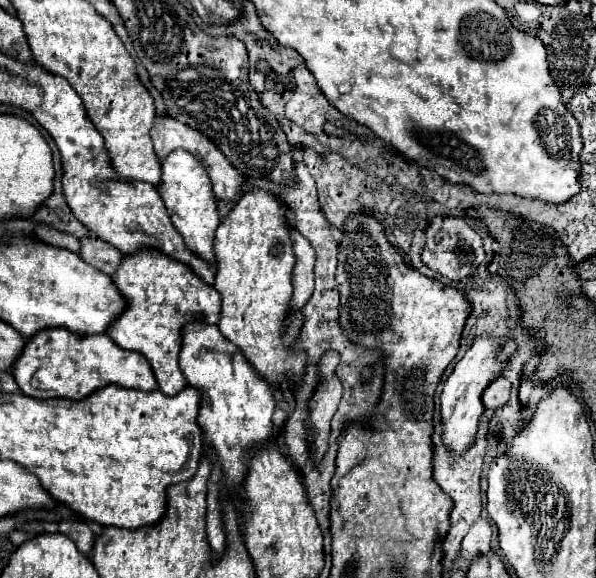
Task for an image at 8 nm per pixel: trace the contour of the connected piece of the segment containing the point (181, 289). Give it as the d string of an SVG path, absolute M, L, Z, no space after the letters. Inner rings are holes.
M151 249L123 257L113 281L125 295L127 309L109 325L107 335L121 349L145 355L153 367L159 389L165 395L177 395L187 387L187 379L179 369L179 353L183 345L181 329L195 319L205 319L209 325L217 325L221 313L219 293L211 285L205 285L187 265L167 259L167 255Z

